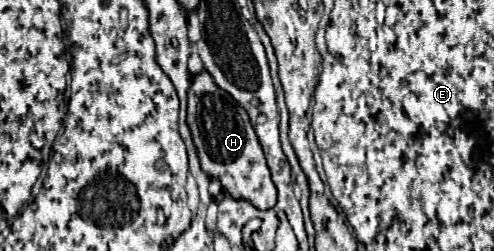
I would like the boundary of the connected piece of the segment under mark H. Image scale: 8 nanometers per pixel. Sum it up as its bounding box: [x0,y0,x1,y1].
[188,71,276,209]

